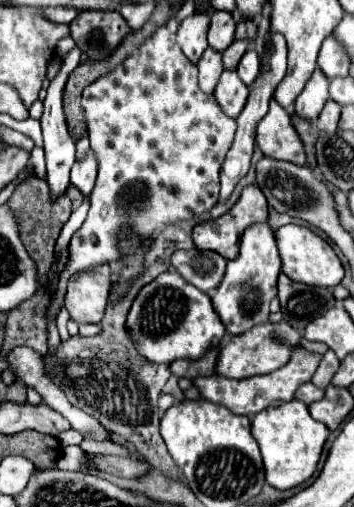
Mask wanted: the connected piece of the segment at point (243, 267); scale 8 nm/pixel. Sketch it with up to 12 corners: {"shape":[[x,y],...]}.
{"shape":[[268,222],[244,230],[212,296],[230,334],[268,320],[282,270]]}

